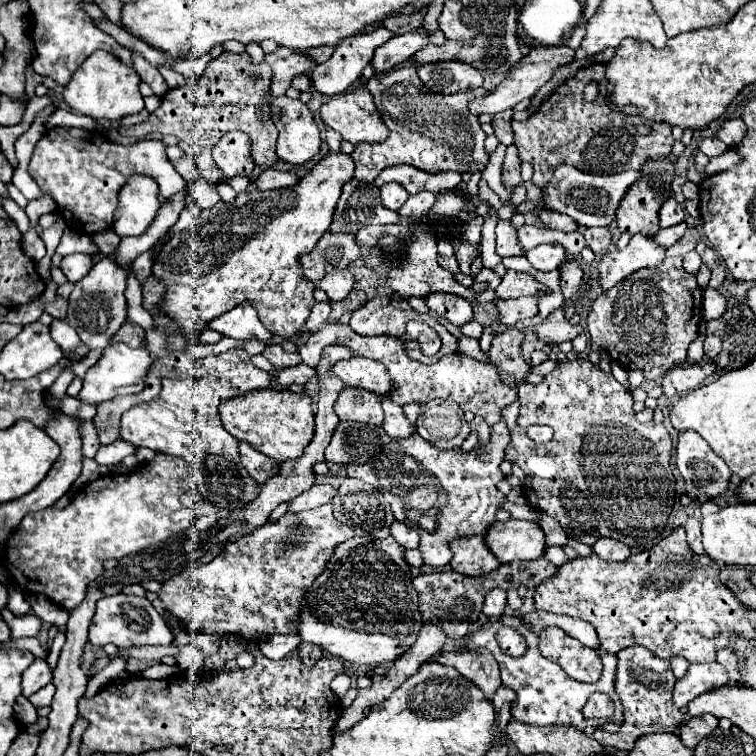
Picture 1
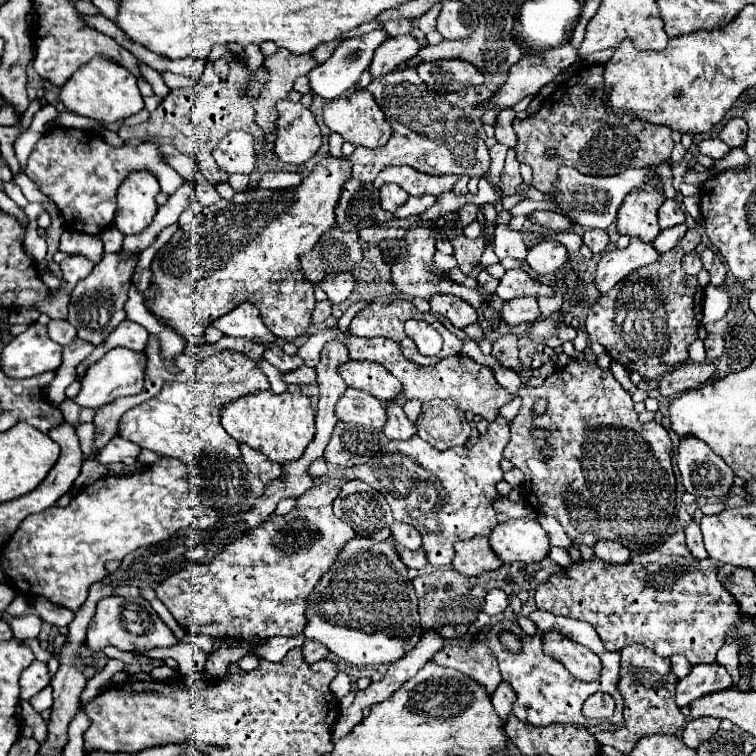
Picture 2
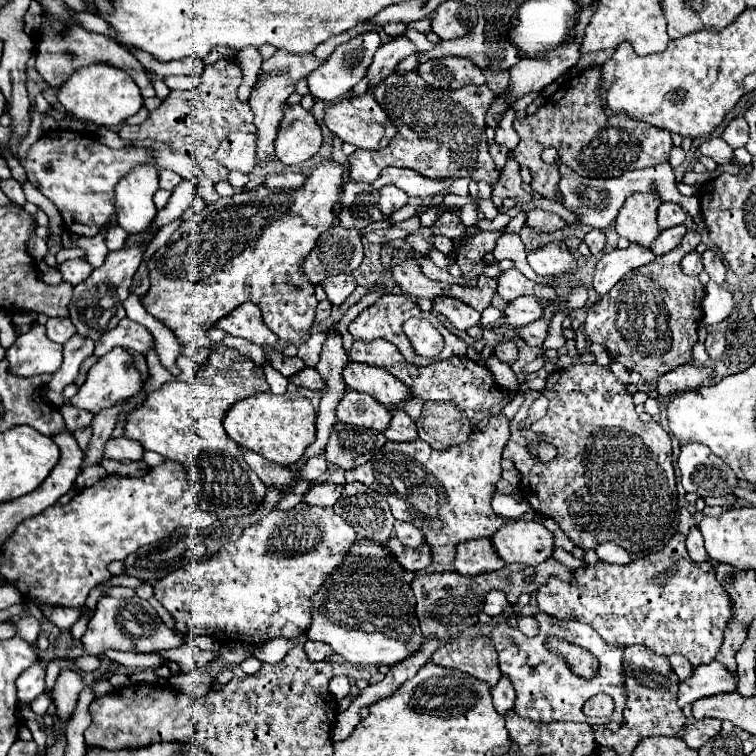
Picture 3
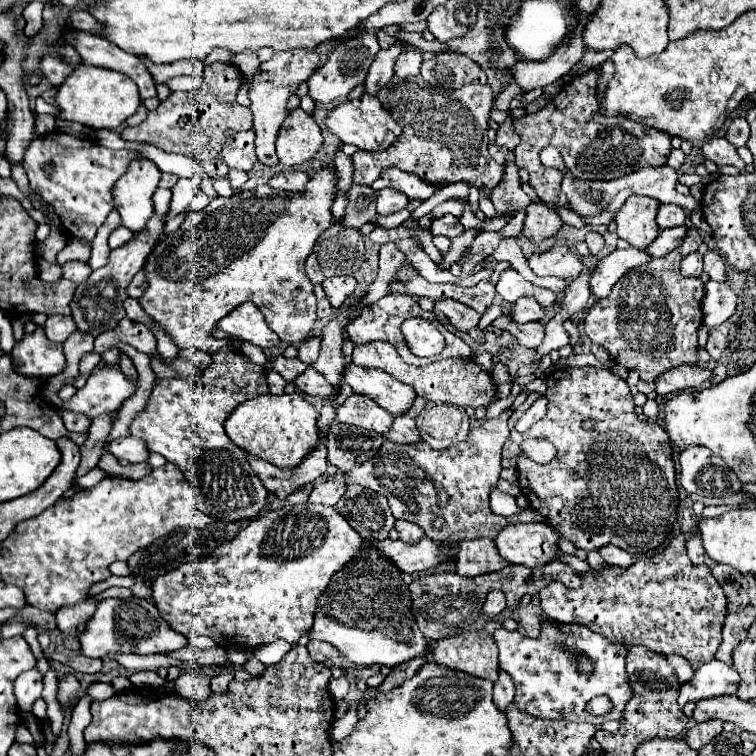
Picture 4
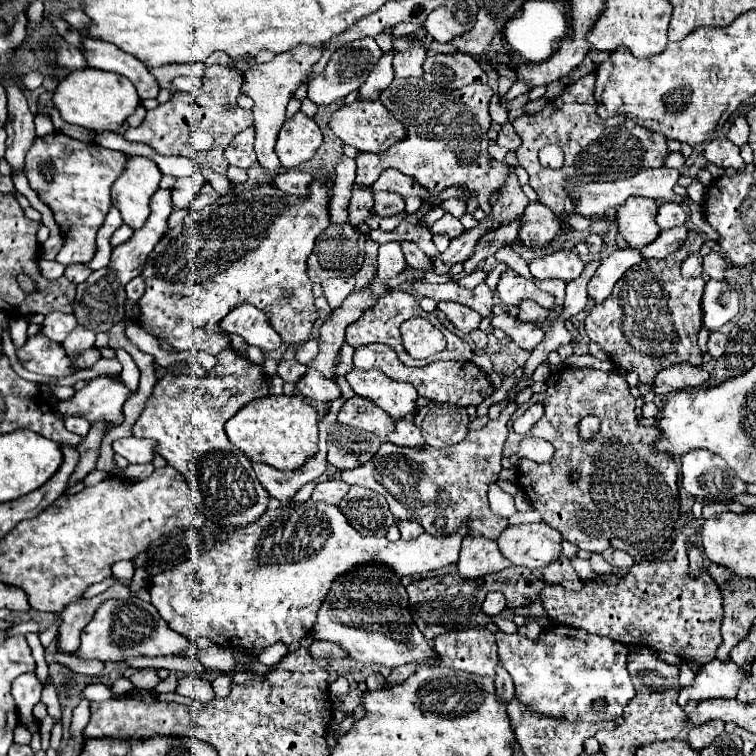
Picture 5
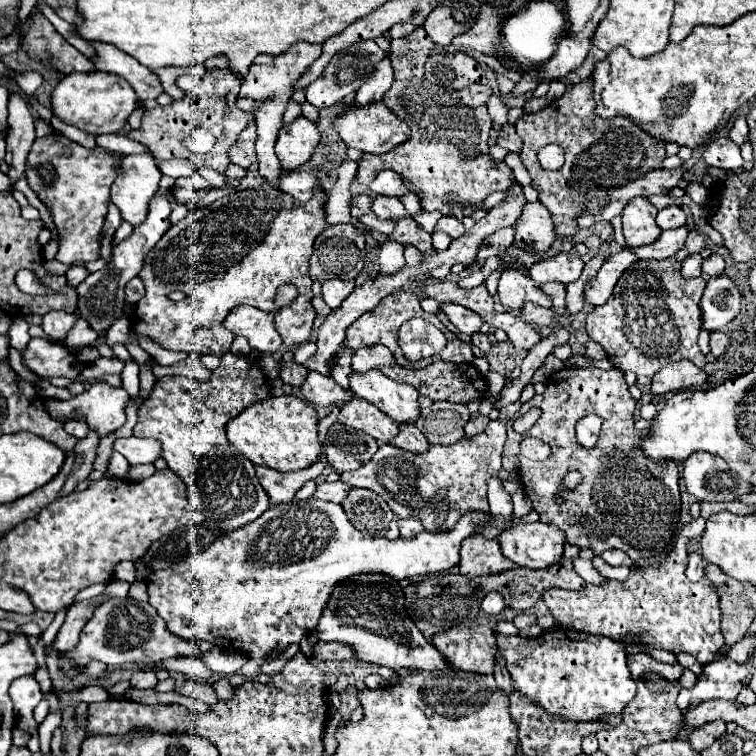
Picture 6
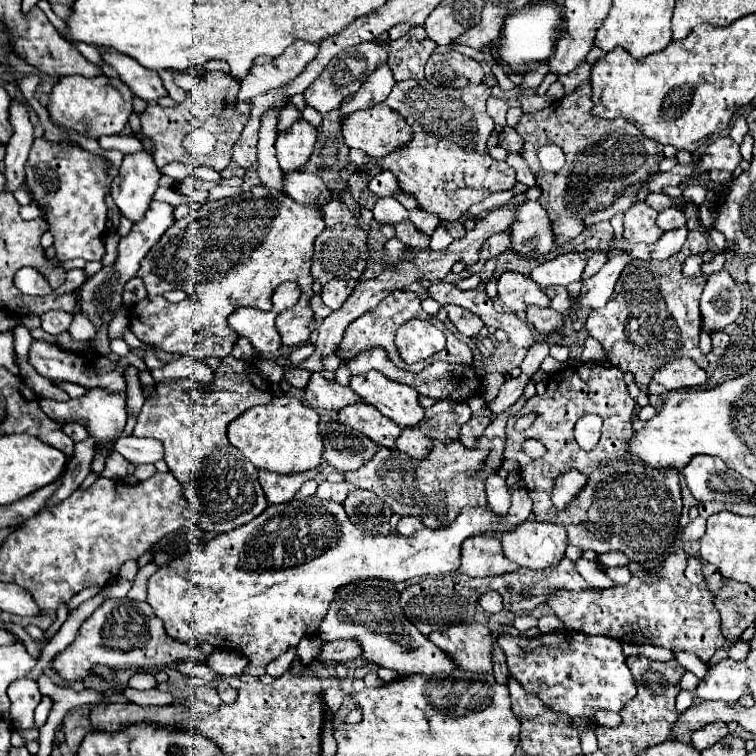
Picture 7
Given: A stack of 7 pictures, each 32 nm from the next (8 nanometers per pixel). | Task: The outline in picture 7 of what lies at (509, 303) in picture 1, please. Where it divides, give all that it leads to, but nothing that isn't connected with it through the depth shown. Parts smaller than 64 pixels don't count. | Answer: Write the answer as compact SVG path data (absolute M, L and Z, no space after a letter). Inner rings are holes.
M528 306L526 308L526 322L530 322L538 332L548 334L548 332L562 328L562 314L552 308Z

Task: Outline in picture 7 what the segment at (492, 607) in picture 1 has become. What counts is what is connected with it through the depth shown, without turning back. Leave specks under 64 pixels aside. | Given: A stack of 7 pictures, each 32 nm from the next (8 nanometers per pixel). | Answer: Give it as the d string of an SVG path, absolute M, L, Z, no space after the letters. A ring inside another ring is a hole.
M486 592L484 596L482 596L482 602L480 602L480 606L488 612L488 614L498 614L498 612L502 612L502 596L498 594L498 592Z

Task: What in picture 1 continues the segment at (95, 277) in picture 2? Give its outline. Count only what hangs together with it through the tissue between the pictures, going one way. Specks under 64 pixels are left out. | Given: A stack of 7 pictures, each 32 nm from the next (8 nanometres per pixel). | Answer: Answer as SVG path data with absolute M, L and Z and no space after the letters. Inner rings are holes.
M106 256L104 260L96 262L92 270L78 282L74 282L74 290L70 294L68 304L68 316L64 318L82 338L86 346L94 348L106 348L114 336L114 332L126 322L126 272L118 268L112 260L112 256Z

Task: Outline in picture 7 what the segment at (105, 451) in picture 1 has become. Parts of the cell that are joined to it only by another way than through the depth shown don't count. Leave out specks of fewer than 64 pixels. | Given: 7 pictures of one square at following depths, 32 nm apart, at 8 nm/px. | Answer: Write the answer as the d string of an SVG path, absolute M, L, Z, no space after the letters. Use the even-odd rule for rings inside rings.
M136 436L118 438L114 442L114 450L120 452L134 466L156 462L162 458L162 452L164 452L162 442L158 442L154 438L136 438Z

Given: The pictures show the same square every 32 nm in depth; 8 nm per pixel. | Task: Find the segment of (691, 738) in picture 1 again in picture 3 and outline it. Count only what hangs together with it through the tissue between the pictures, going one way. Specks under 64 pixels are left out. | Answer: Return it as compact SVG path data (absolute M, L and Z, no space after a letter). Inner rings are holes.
M704 718L704 720L696 720L692 724L688 724L684 728L684 734L682 734L682 740L698 750L702 744L706 744L714 734L718 734L720 730L720 720L714 720L714 718Z

